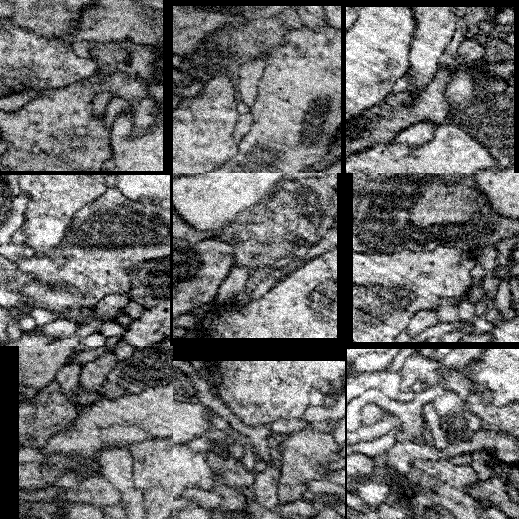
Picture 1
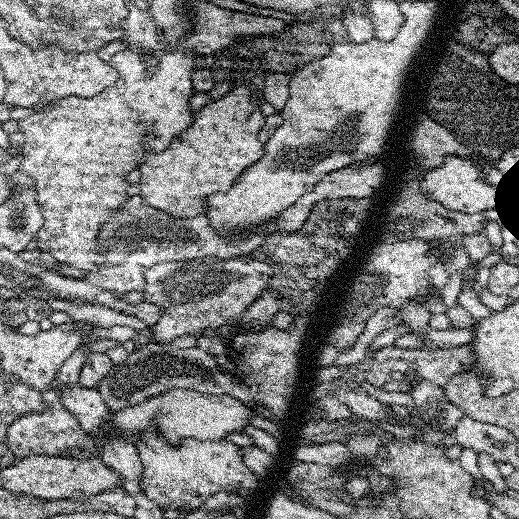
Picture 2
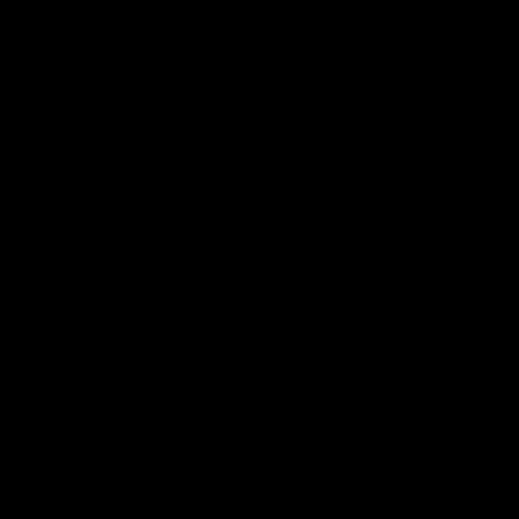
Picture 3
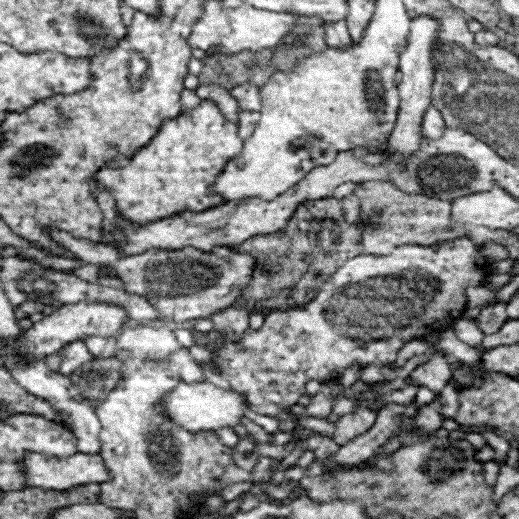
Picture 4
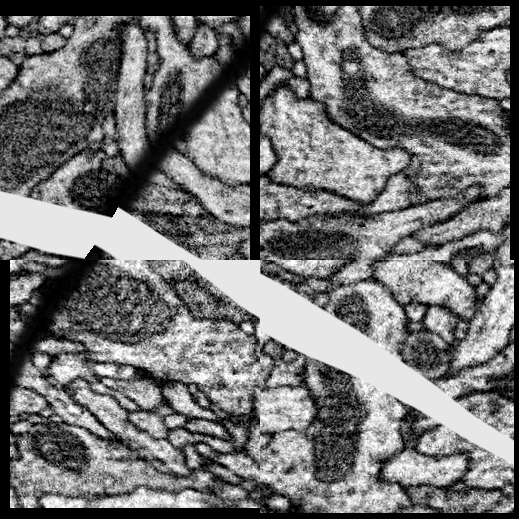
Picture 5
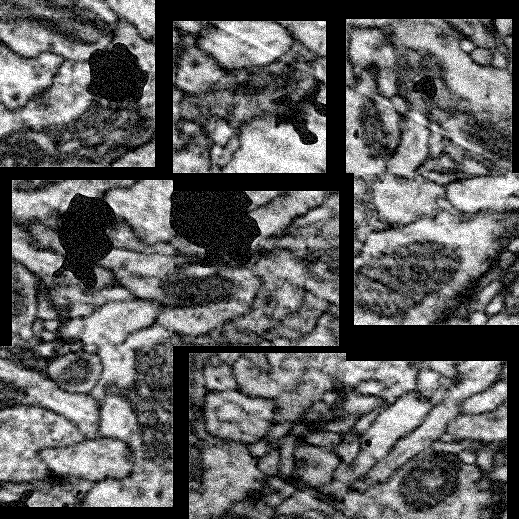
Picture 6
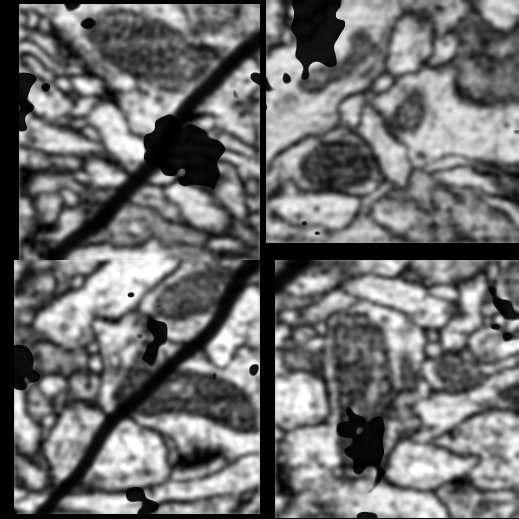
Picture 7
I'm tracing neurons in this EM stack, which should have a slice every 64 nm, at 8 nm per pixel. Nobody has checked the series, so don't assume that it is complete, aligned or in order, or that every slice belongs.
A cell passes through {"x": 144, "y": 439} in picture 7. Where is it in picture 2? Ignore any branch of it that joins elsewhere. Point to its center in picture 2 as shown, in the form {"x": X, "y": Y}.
{"x": 209, "y": 158}

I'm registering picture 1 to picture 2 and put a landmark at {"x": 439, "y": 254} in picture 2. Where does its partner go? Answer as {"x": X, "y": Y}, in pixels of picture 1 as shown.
{"x": 481, "y": 260}

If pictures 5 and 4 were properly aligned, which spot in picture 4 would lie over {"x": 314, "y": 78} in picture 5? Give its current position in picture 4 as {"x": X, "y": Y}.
{"x": 177, "y": 94}

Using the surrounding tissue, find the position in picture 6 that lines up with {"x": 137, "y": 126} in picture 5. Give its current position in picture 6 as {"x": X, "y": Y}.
{"x": 404, "y": 135}

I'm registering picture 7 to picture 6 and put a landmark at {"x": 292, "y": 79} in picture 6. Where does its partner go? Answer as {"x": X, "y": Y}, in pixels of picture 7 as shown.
{"x": 483, "y": 50}

